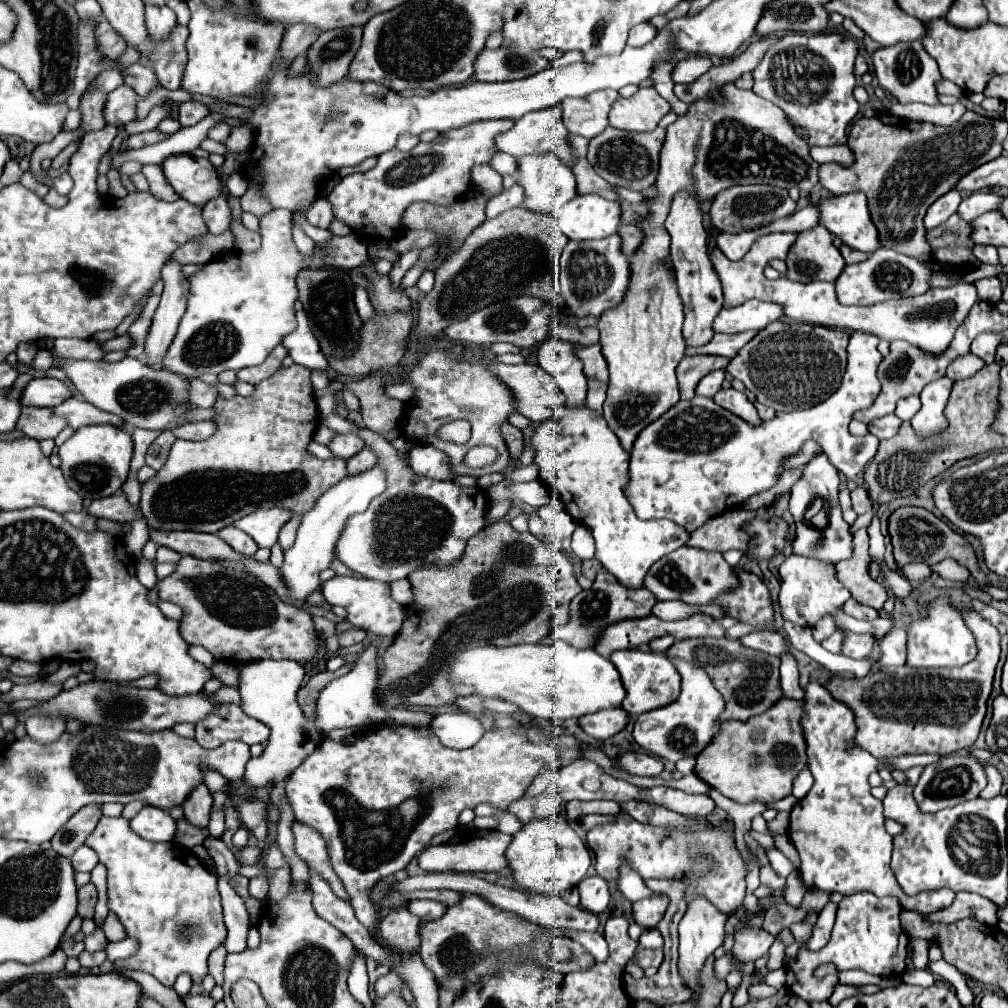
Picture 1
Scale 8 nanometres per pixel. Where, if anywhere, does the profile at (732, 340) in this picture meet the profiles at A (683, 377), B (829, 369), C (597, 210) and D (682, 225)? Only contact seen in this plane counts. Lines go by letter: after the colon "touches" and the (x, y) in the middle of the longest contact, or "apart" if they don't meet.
A: touches (708, 354)
B: touches (743, 345)
C: apart
D: touches (702, 344)

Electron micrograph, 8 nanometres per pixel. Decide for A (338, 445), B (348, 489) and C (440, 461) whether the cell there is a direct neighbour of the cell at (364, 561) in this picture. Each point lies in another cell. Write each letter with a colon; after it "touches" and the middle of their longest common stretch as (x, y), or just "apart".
A: touches (361, 437)
B: touches (366, 508)
C: touches (428, 476)

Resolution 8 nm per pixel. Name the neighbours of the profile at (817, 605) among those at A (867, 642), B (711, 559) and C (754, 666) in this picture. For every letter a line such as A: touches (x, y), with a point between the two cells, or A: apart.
A: touches (859, 632)
B: apart
C: apart

